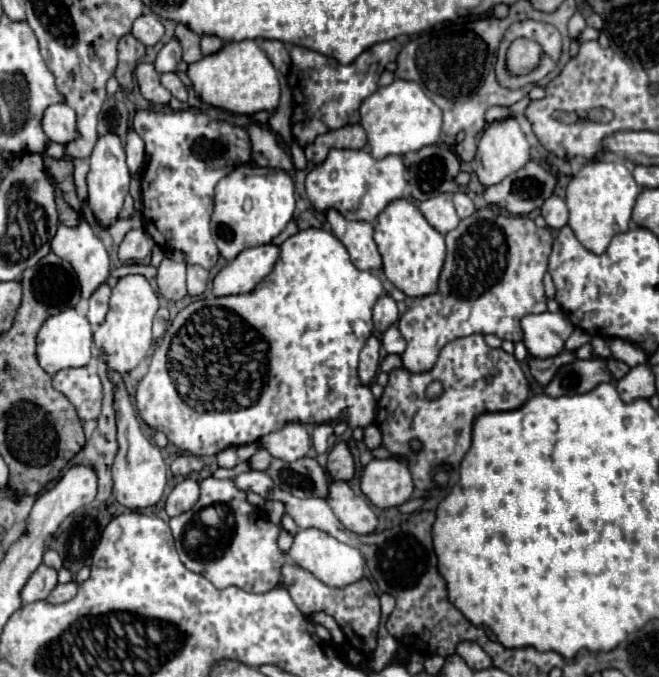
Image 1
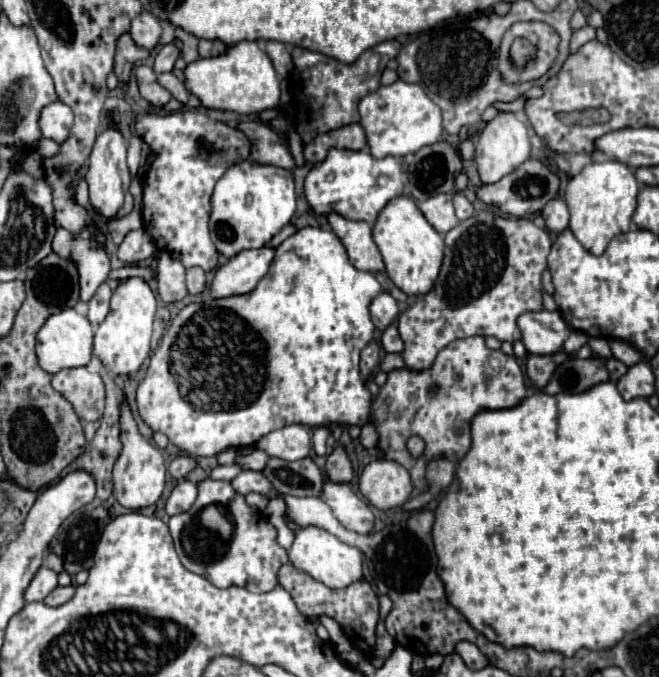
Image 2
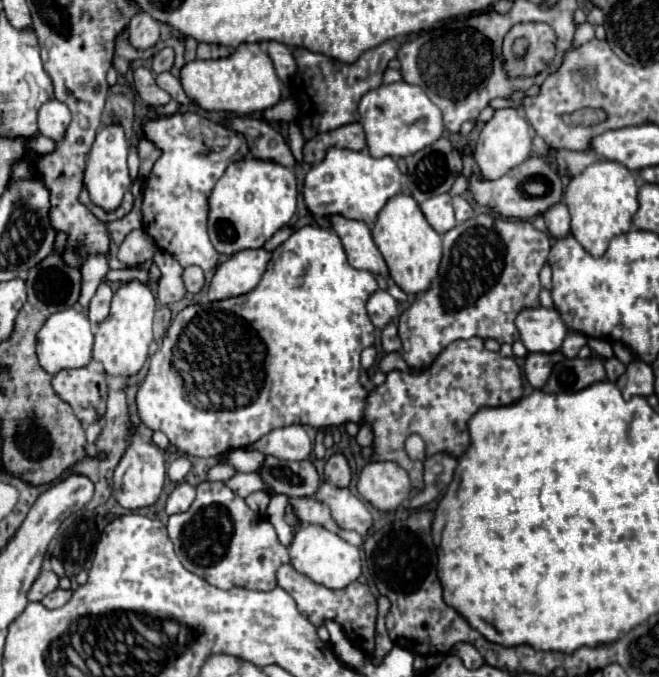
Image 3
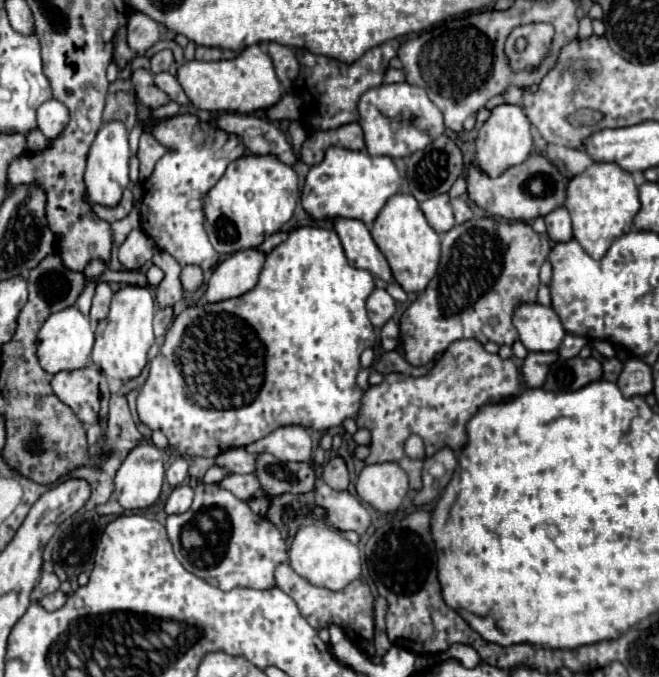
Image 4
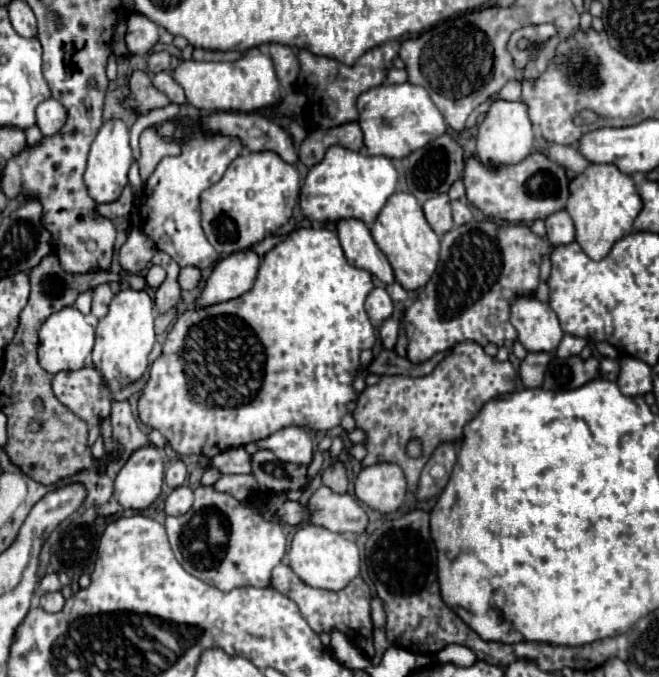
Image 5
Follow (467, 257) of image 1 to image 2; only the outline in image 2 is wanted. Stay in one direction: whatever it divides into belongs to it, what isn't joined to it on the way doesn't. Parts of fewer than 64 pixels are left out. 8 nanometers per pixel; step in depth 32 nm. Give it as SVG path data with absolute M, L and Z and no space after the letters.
M482 210L452 228L444 236L444 244L446 254L434 290L418 296L416 302L398 318L398 332L406 344L402 358L408 370L428 370L434 364L438 352L458 338L480 334L496 336L502 342L516 342L520 340L520 328L516 324L518 316L524 312L544 310L542 272L546 270L546 258L552 246L550 232L546 228L536 228L528 218L502 218L490 210Z

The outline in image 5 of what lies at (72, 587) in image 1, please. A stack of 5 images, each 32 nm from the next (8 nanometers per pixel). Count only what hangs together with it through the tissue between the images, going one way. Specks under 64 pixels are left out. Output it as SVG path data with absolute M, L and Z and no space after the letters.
M52 592L52 594L44 594L44 596L40 596L38 598L38 606L40 608L44 608L46 612L60 612L62 610L62 606L64 606L64 596L62 596L62 592Z

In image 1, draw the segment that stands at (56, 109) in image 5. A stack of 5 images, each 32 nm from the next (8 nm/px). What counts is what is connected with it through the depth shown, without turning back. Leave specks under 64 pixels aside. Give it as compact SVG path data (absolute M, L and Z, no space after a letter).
M54 104L46 110L42 128L52 142L68 144L68 142L76 140L76 136L78 136L76 112L72 108L68 108L68 104Z

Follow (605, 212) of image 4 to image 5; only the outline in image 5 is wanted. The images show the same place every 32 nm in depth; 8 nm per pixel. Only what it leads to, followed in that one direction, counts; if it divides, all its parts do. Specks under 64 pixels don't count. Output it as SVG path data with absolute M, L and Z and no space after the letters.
M590 164L570 182L566 212L576 228L576 242L592 260L602 260L616 240L632 232L634 218L642 210L642 200L636 192L632 176L620 172L614 164Z

